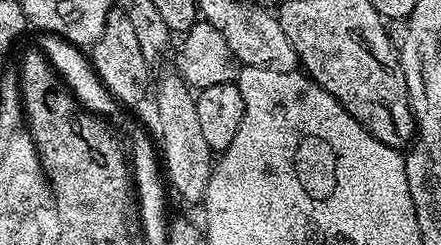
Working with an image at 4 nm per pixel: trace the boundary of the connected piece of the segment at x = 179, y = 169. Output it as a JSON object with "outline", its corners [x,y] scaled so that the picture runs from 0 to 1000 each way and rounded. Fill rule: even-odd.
{"outline":[[[388,294],[388,306],[363,343],[349,355],[347,400],[351,384],[351,514],[361,527],[361,563],[356,555],[356,596],[365,616],[365,661],[374,682],[374,727],[383,747],[385,771],[408,792],[424,824],[458,829],[465,800],[465,767],[474,767],[474,735],[483,690],[483,616],[465,576],[465,551],[456,539],[456,506],[447,478],[447,424],[442,420],[442,384],[429,363],[422,335],[406,314],[404,298]]]}

